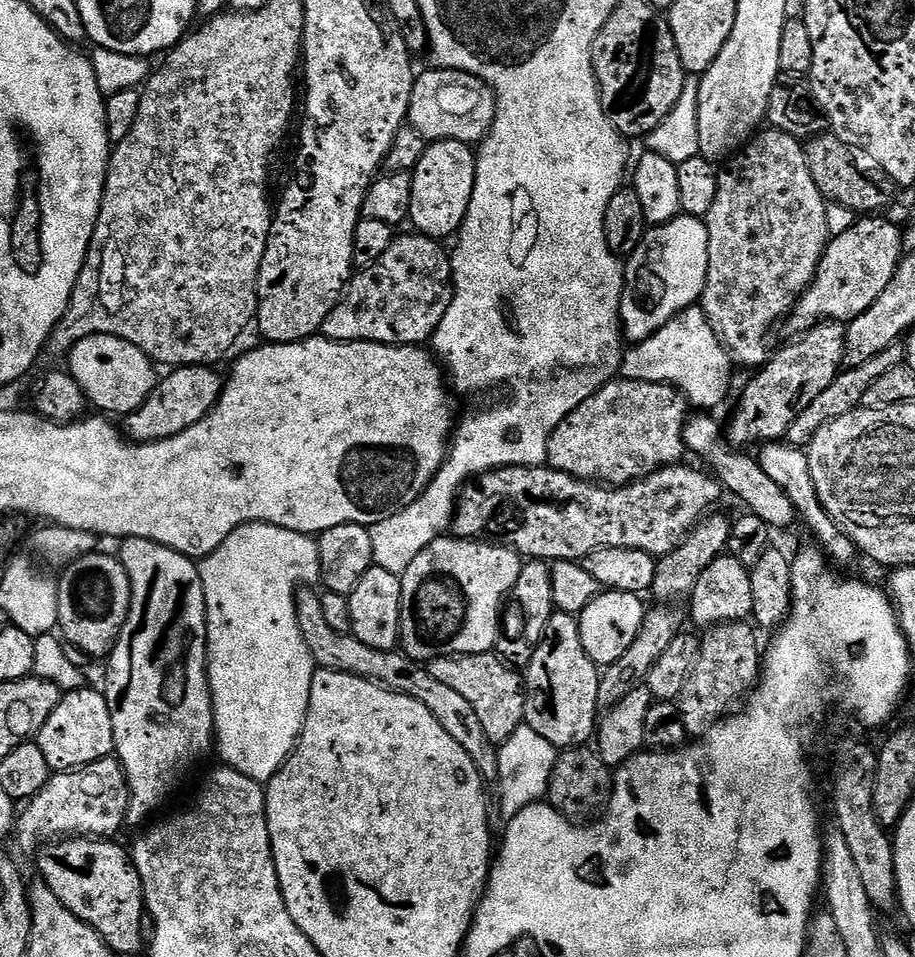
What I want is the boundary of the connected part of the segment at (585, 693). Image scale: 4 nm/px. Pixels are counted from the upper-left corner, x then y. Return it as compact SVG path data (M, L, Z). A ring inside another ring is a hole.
M553 611L550 622L546 622L546 634L538 650L534 650L534 658L526 670L524 723L538 730L538 734L542 734L542 738L546 738L546 742L550 742L558 750L587 745L596 735L600 674L601 669L589 658L582 646L579 619L571 612Z

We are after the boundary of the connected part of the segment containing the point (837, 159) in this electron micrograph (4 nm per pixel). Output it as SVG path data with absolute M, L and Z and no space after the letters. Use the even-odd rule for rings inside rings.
M831 134L813 136L804 149L814 186L824 195L829 205L849 208L853 214L880 214L893 203L898 186L881 168L866 165L862 150L852 148ZM892 200L892 201L891 201Z

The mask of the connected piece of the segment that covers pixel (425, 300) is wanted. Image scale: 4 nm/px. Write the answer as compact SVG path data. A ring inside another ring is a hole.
M411 234L412 236L397 235L390 242L390 250L386 250L386 254L382 254L382 258L378 258L378 262L361 267L359 271L353 275L348 282L348 287L340 301L334 306L334 310L326 318L322 329L323 339L337 340L340 344L349 344L350 342L358 342L365 340L366 342L374 342L375 344L414 344L424 346L432 339L432 335L438 330L438 326L442 322L442 318L446 314L446 310L452 305L452 257L449 249L444 249L445 245L439 240L431 240L429 236L421 236L419 234Z

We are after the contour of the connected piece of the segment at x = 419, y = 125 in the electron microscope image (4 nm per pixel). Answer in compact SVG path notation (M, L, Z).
M432 66L429 69L429 72L423 73L421 71L414 82L410 106L408 107L407 123L414 130L418 130L418 134L422 134L424 139L429 142L433 140L453 140L469 146L479 145L480 141L487 136L490 126L494 122L496 95L492 92L492 87L482 78L457 68Z

